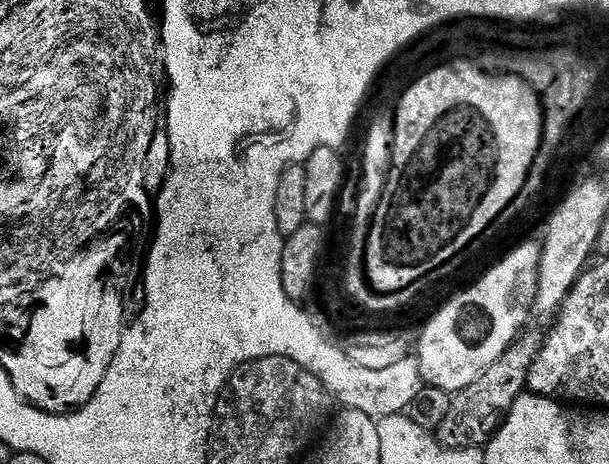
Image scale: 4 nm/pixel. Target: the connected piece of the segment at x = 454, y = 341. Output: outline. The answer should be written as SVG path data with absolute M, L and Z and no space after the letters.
M524 247L493 271L483 285L469 291L464 298L447 300L445 307L425 325L420 335L418 360L427 386L449 393L466 389L520 338L536 306L540 252L541 248Z

